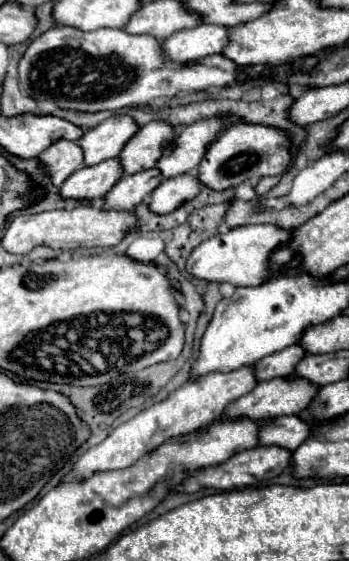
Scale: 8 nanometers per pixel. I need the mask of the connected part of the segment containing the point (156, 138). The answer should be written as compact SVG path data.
M152 121L138 129L138 133L126 143L120 153L120 161L126 173L138 173L142 169L156 167L156 159L164 153L164 147L176 139L174 127L164 121Z

